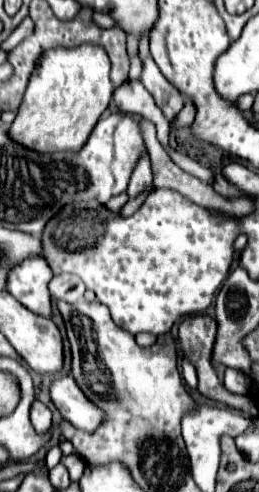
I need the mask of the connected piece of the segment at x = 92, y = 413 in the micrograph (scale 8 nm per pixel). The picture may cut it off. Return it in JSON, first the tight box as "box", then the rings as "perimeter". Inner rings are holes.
{"box":[49,375,103,431],"perimeter":[[[65,375],[63,379],[53,379],[49,383],[49,395],[61,417],[71,421],[75,427],[95,431],[101,425],[103,411],[83,395],[71,375]]]}

